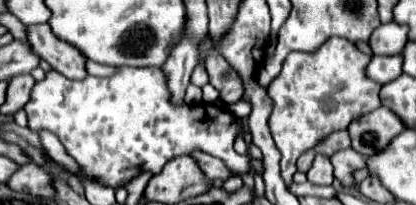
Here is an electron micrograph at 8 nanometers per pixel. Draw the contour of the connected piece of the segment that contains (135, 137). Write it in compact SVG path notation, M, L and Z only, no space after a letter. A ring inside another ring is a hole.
M121 68L111 78L87 76L83 80L69 80L57 70L49 70L41 82L35 82L31 98L25 104L25 112L29 118L27 126L31 130L53 132L65 146L67 154L81 164L85 176L101 178L103 184L111 188L121 188L127 180L131 180L141 171L159 174L169 160L189 155L194 150L213 152L213 156L223 160L227 168L231 168L237 176L249 172L249 158L233 150L233 140L241 130L239 120L225 108L205 102L191 108L187 104L171 104L161 68Z

